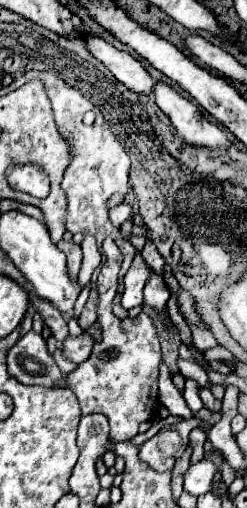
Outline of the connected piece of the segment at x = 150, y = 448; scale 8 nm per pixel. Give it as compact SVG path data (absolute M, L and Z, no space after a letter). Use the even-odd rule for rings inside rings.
M158 437L148 439L142 447L140 447L140 459L144 463L148 463L150 467L154 467L156 471L170 471L174 467L176 457L164 457L158 449Z

